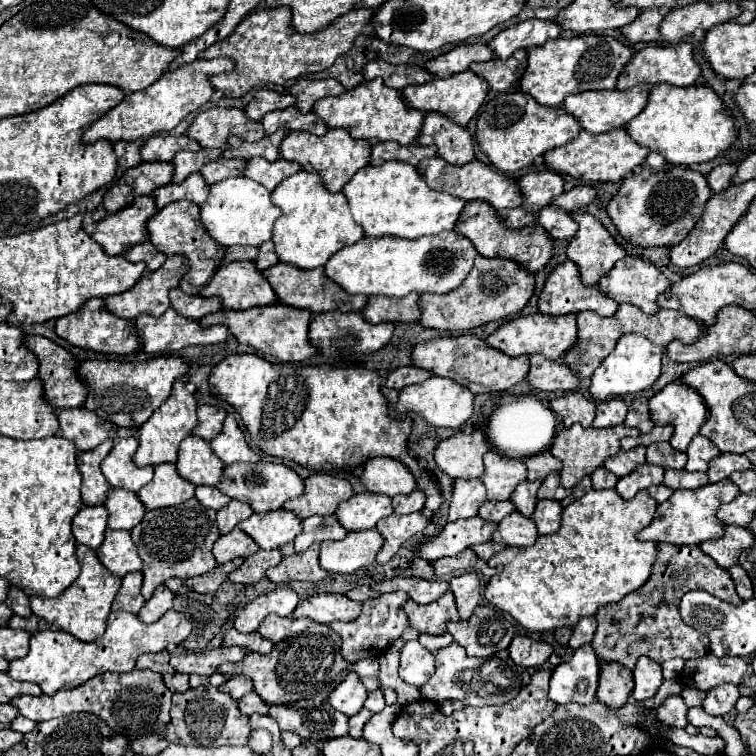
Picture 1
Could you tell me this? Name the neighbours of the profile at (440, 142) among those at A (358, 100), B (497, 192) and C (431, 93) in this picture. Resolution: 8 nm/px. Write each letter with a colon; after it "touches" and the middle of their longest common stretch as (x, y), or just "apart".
A: touches (420, 127)
B: touches (453, 164)
C: touches (447, 117)

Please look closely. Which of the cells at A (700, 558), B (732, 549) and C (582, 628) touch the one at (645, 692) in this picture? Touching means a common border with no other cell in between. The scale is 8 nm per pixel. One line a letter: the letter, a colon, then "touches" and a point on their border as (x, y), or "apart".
A: touches (646, 656)
B: apart
C: apart

